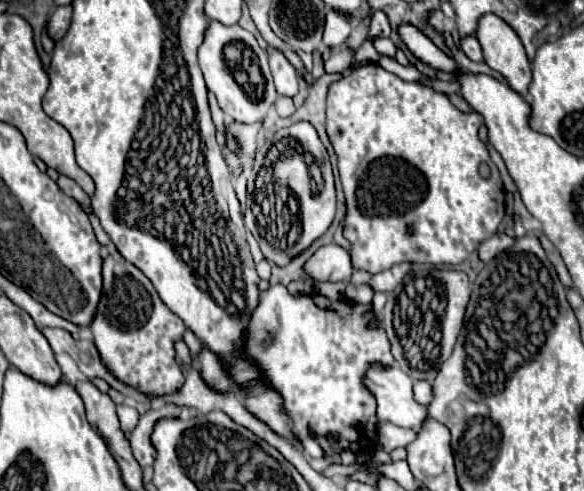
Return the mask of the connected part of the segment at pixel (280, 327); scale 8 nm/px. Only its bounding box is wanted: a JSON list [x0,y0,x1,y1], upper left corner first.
[248,285,394,451]

